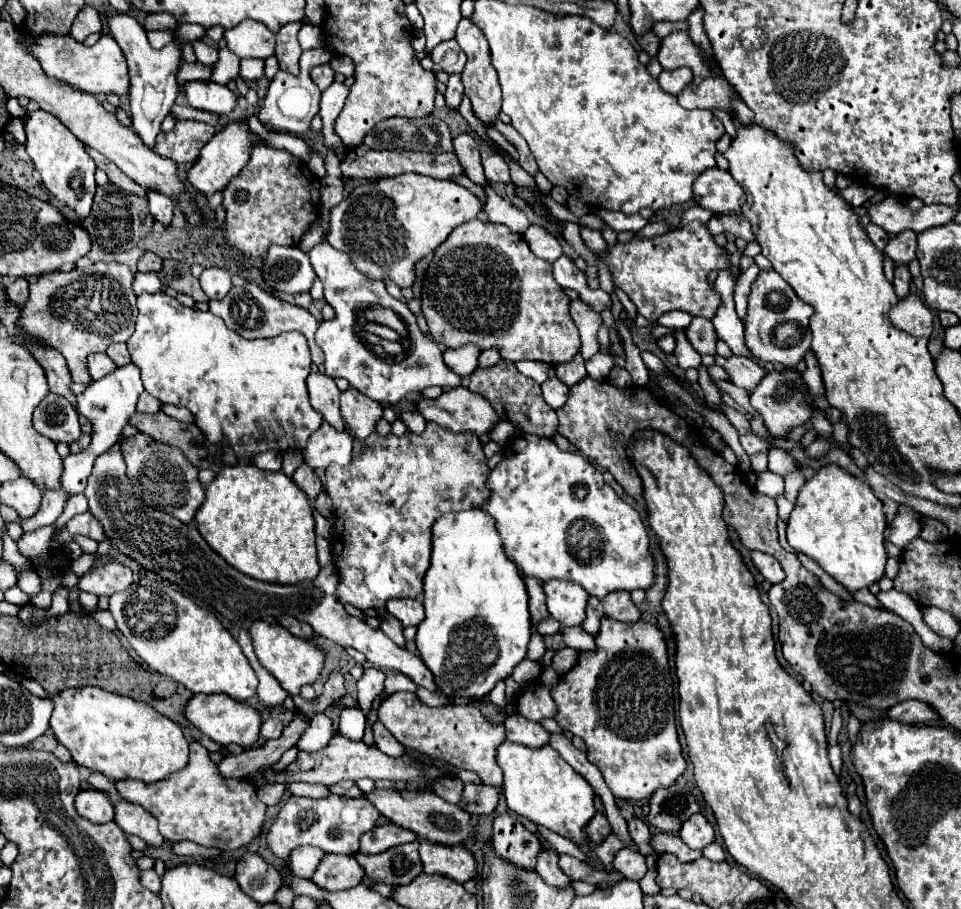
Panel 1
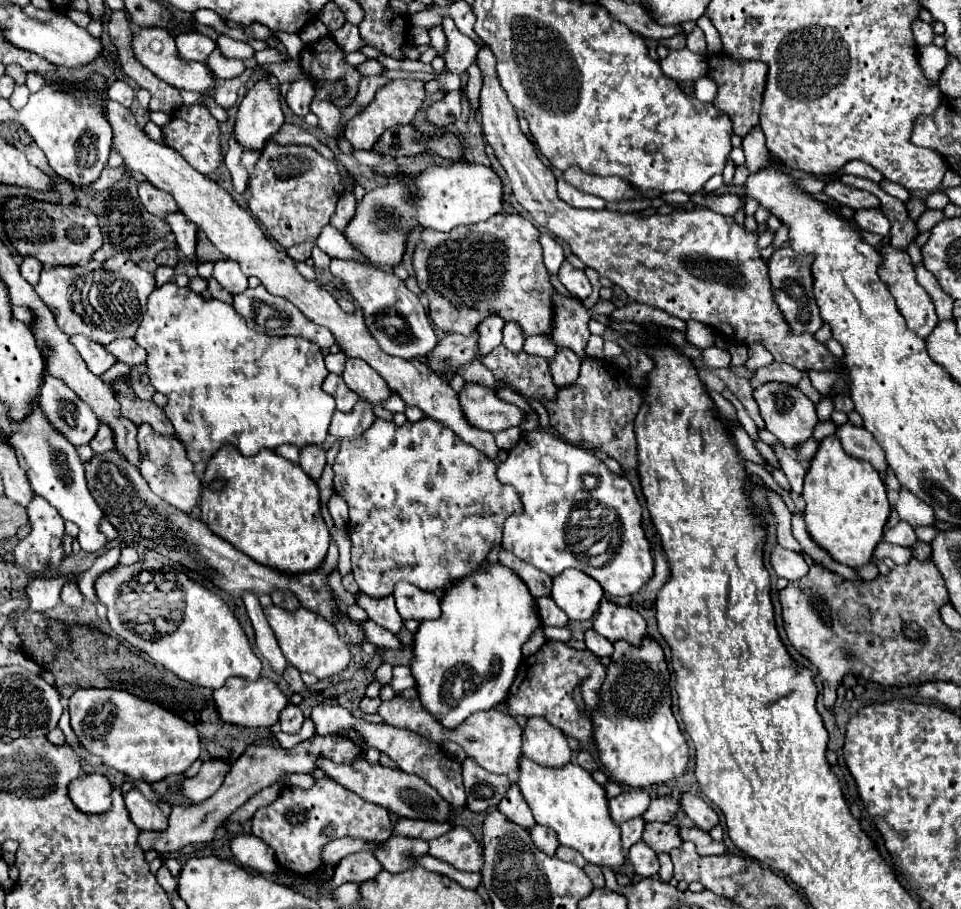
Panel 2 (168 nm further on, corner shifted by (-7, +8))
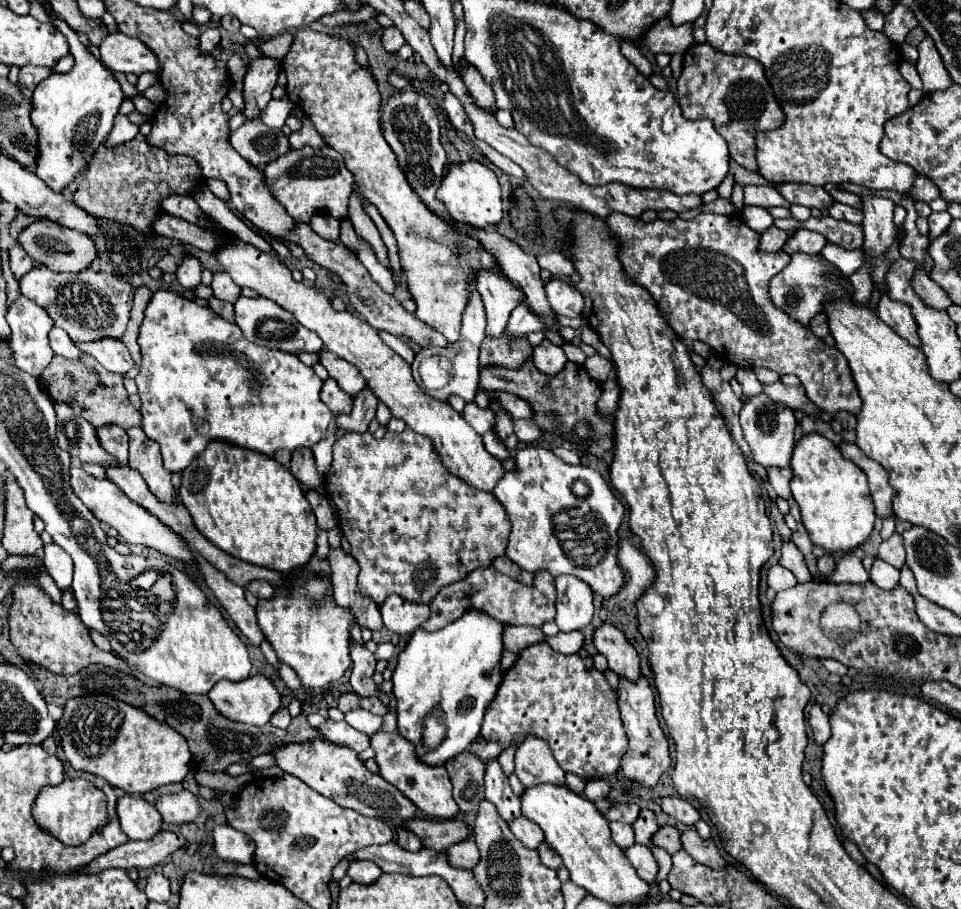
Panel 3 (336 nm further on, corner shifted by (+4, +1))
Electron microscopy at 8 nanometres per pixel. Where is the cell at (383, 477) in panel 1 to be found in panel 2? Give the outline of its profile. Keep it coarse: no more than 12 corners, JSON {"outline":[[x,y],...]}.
{"outline":[[431,418],[341,440],[353,576],[437,592],[521,514]]}

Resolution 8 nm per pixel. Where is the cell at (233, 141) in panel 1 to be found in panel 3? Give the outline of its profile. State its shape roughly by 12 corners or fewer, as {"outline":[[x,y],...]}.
{"outline":[[280,61],[250,63],[244,77],[246,119],[256,119],[272,99]]}

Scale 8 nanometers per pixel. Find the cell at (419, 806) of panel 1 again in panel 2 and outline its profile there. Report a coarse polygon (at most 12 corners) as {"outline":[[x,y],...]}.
{"outline":[[321,760],[349,792],[401,818],[445,822],[451,806],[419,776]]}

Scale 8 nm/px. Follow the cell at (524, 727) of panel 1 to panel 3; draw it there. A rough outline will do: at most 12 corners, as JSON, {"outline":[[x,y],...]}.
{"outline":[[526,735],[516,751],[524,787],[564,785],[550,745]]}

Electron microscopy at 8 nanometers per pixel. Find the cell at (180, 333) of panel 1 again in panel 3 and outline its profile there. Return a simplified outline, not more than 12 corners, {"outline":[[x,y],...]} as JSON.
{"outline":[[160,289],[142,429],[164,467],[210,441],[314,447],[332,413],[296,355]]}

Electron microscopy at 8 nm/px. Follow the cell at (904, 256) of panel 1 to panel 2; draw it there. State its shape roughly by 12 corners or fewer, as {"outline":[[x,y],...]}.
{"outline":[[941,210],[923,212],[917,220],[919,232],[931,230],[941,218],[945,218]]}

